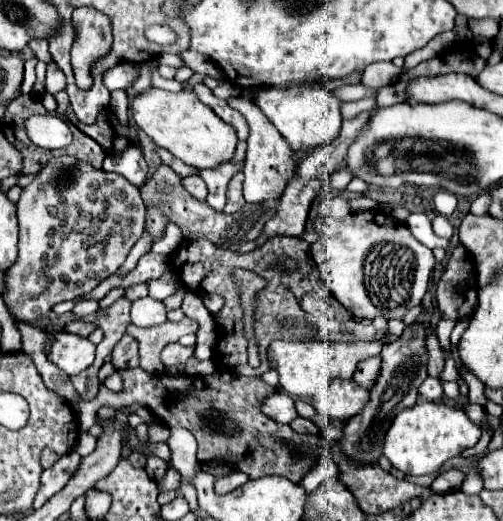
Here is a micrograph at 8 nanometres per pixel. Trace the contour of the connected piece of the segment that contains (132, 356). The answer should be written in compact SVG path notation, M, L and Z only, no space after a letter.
M123 335L123 339L113 349L113 365L117 369L133 369L139 367L139 341L131 335Z

